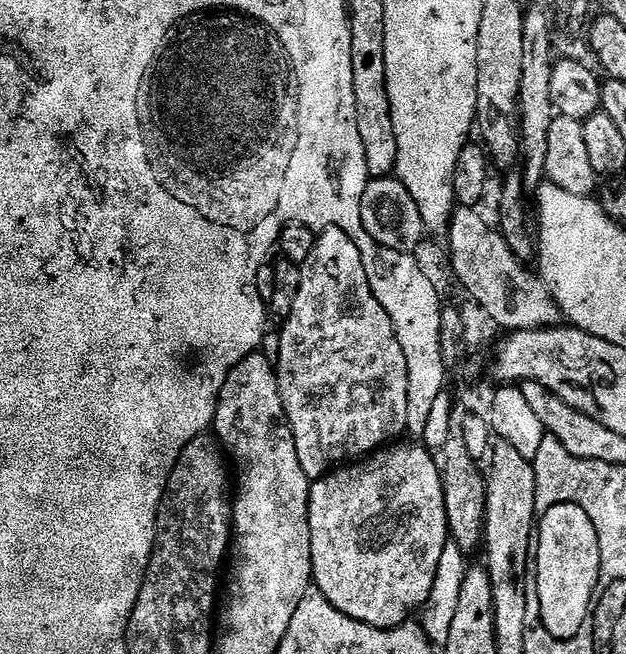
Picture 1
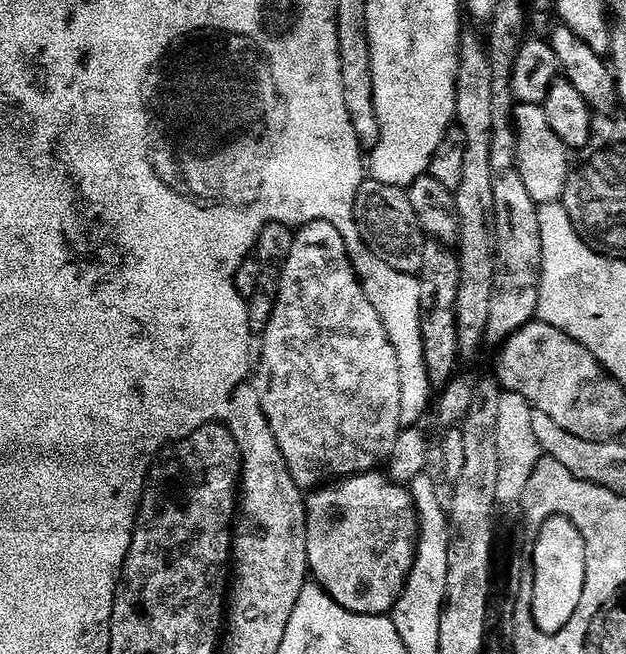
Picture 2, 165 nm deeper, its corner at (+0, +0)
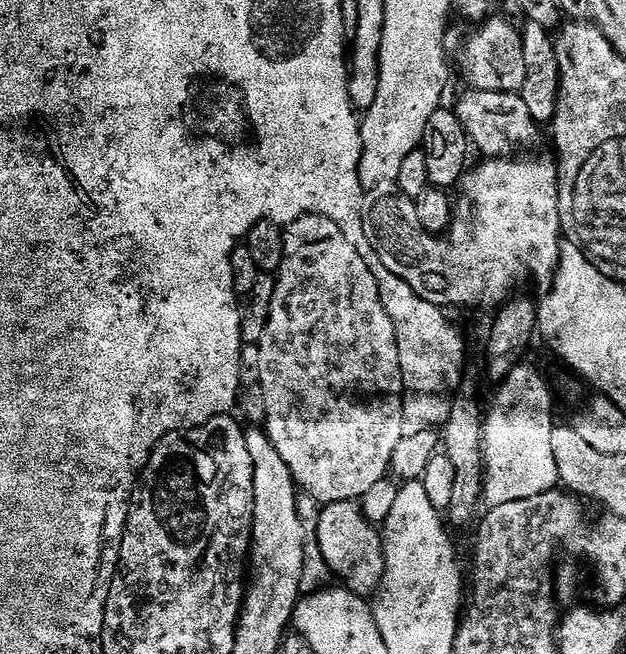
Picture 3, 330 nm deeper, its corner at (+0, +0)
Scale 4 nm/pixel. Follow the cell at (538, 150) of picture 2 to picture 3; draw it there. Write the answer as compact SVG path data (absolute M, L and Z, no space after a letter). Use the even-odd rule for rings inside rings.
M477 92L468 93L454 104L454 113L464 132L468 136L471 147L481 152L484 158L504 158L511 148L524 148L536 136L538 125L530 118L530 110L521 95L514 92Z

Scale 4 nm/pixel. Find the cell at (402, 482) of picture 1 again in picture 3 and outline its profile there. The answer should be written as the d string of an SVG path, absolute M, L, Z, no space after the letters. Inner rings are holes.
M347 500L323 505L319 511L314 548L324 560L325 569L331 575L333 572L340 579L337 581L355 596L371 597L384 576L384 542L377 525L365 518L357 503Z

